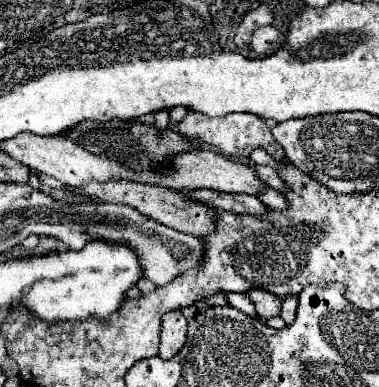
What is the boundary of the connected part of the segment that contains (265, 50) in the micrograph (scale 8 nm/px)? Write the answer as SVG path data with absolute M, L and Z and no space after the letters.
M263 26L259 28L253 38L251 38L251 46L257 54L271 54L275 48L277 48L277 42L279 42L279 30L275 26Z

